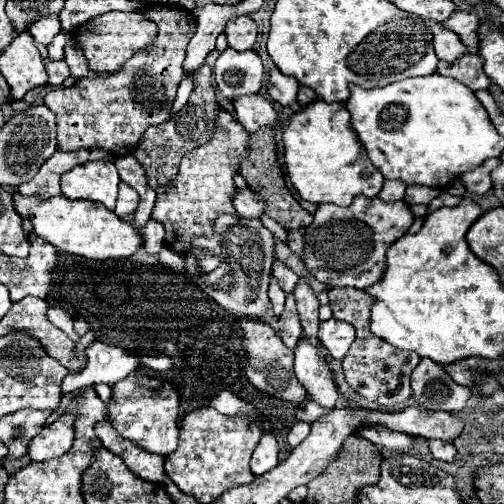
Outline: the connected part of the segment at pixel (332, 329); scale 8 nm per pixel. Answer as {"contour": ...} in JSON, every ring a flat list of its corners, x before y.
{"contour":[[334,317,320,323,318,339,320,339,322,347,326,347,326,351,330,353,332,359,342,359,346,355,346,351,350,349,354,337,356,337,356,329,350,323,338,321]]}

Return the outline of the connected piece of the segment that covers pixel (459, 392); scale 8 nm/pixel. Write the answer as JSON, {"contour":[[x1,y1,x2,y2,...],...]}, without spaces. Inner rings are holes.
{"contour":[[422,359,412,371,412,395,424,409,458,413,464,409,470,389,454,383,442,365,432,363,432,359]]}

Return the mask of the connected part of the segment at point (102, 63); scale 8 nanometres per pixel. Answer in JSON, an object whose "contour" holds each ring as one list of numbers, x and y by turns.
{"contour":[[110,11,110,13,98,15,74,31,74,37,80,41,90,69,96,73,120,71,120,67,136,51,152,47,152,43,156,41,156,35,158,35,156,25,148,19,144,19,142,13,120,13,120,11]]}

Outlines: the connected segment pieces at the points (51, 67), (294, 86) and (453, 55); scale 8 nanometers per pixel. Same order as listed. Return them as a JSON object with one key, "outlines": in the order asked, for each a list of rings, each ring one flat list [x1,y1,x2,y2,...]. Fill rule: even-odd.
{"outlines":[[[46,63,46,71,48,71,48,85,52,87,62,85,62,81,70,75,70,69,66,63]],[[274,69,268,77,268,93,270,97,280,103,282,107,290,107,296,103,296,97,298,97,298,81,280,73,278,69]],[[430,21,430,31,434,35,434,39,432,39,434,41,434,51,436,51,440,61,456,63,456,59,466,55,466,47,462,45,462,41,456,33,452,33,450,29,444,29,436,21]]]}

